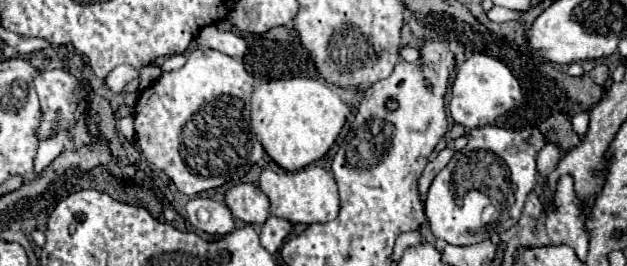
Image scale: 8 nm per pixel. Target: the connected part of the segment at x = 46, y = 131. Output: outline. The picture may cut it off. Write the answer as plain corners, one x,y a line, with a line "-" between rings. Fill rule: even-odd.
62,69
44,71
34,79
36,93
40,97
42,121
36,131
40,141
50,139
56,131
72,131
76,127
76,109
82,101
80,81

